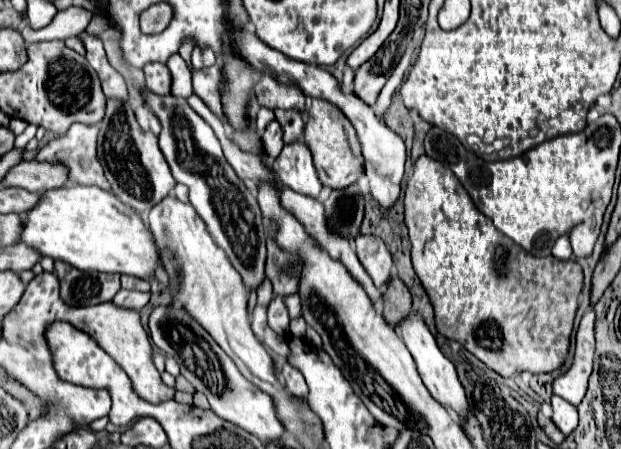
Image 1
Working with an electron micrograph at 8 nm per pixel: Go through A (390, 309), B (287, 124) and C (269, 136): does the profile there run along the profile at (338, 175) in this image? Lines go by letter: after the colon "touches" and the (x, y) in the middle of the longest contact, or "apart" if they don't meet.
A: apart
B: touches (304, 125)
C: apart

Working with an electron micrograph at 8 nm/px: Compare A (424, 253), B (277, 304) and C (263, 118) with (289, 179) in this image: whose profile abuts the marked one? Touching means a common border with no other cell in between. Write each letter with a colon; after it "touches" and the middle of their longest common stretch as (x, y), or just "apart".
A: apart
B: apart
C: apart

